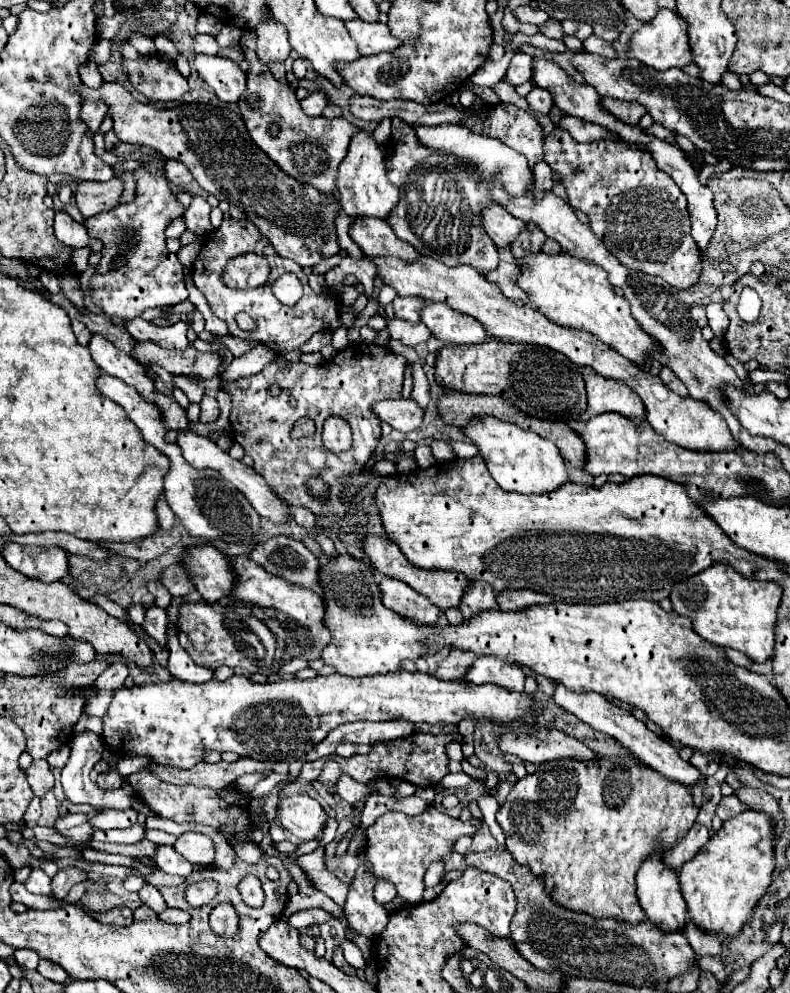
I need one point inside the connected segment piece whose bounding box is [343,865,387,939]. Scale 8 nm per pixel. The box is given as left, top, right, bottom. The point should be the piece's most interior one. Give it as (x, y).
(364, 916)

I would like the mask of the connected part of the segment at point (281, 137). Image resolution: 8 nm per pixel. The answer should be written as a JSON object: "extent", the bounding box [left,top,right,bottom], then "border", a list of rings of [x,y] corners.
{"extent":[239,33,357,197],"border":[[[245,33],[241,37],[241,49],[245,59],[249,61],[247,71],[247,91],[239,99],[241,117],[249,129],[251,139],[263,149],[271,161],[275,161],[289,177],[313,185],[321,193],[331,193],[335,197],[335,173],[339,161],[343,161],[347,153],[347,145],[351,135],[357,131],[353,123],[347,119],[325,119],[325,117],[307,117],[295,99],[295,91],[287,85],[281,85],[269,67],[265,67],[257,59],[255,49],[255,33]]]}

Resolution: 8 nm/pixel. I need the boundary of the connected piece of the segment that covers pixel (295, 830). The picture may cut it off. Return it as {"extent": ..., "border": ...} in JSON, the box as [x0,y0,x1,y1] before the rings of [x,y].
{"extent":[277,795,327,841],"border":[[[289,795],[277,805],[277,819],[293,837],[299,841],[311,841],[319,837],[325,827],[327,813],[319,805],[319,801],[309,795]]]}

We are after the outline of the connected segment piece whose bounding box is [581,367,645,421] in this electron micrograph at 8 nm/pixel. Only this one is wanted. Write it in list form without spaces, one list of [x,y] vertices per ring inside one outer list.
[[[591,367],[585,369],[583,377],[587,383],[589,407],[581,415],[581,421],[589,421],[591,417],[601,413],[619,413],[629,419],[645,415],[643,401],[637,397],[637,393],[629,385],[615,379],[599,377],[593,373]]]

